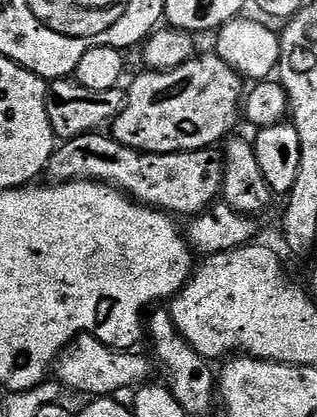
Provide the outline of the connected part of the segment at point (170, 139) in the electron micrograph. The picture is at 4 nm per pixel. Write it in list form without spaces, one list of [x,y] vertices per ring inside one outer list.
[[[217,54],[197,55],[167,72],[142,70],[126,92],[126,105],[112,122],[116,142],[152,154],[195,152],[227,139],[242,116],[243,77]]]

